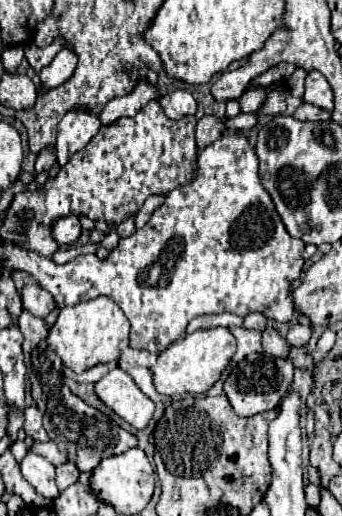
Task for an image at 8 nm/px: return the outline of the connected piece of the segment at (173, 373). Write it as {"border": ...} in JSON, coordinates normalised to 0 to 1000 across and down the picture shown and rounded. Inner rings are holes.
{"border":[[[579,638],[561,649],[544,649],[532,661],[503,665],[485,680],[462,684],[462,700],[439,711],[450,727],[456,758],[474,766],[532,766],[532,762],[602,762],[661,715],[673,696],[690,684],[684,649],[655,638]]]}

